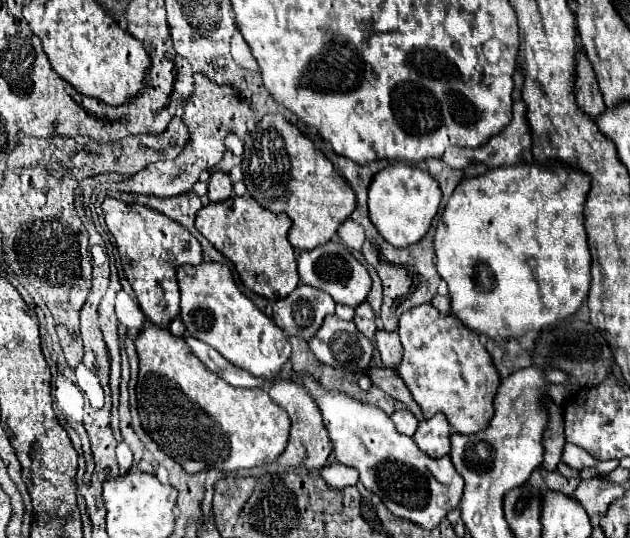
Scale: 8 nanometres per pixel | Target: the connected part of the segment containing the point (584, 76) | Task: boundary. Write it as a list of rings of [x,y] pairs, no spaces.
[[[584,47],[578,49],[578,81],[576,81],[576,101],[578,107],[588,113],[592,119],[596,115],[600,115],[604,111],[604,101],[602,101],[602,93],[598,89],[598,81],[594,77],[594,69],[584,53]]]

